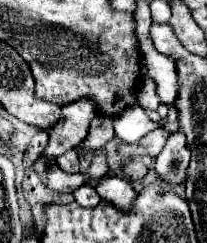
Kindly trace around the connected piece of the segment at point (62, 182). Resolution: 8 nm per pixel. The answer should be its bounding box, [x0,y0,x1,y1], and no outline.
[48,166,86,192]

